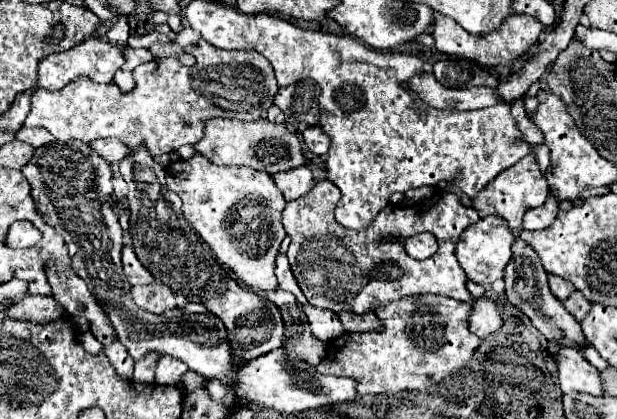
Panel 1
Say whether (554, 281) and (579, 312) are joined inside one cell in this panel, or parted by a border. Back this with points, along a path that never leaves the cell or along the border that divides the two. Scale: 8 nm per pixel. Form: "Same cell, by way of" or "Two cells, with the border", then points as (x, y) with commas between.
Two cells, with the border (563, 303), (567, 298), (569, 298), (571, 294), (573, 294), (573, 292), (575, 292), (576, 289)

